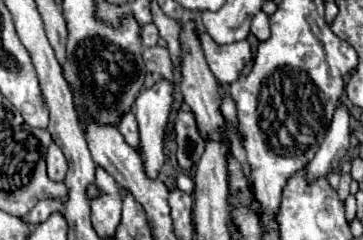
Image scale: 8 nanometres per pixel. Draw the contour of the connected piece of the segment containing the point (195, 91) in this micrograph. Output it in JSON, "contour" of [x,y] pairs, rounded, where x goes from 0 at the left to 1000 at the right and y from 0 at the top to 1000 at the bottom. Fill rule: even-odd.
{"contour":[[[518,92],[512,108],[501,108],[501,142],[496,142],[496,192],[501,192],[501,392],[507,392],[507,425],[529,450],[545,533],[562,567],[579,575],[606,575],[606,533],[612,533],[612,475],[601,458],[612,392],[601,367],[601,342],[590,325],[590,308],[573,292],[573,267],[562,250],[562,225],[551,208],[551,175],[540,158],[540,125],[534,125],[534,92]]]}

